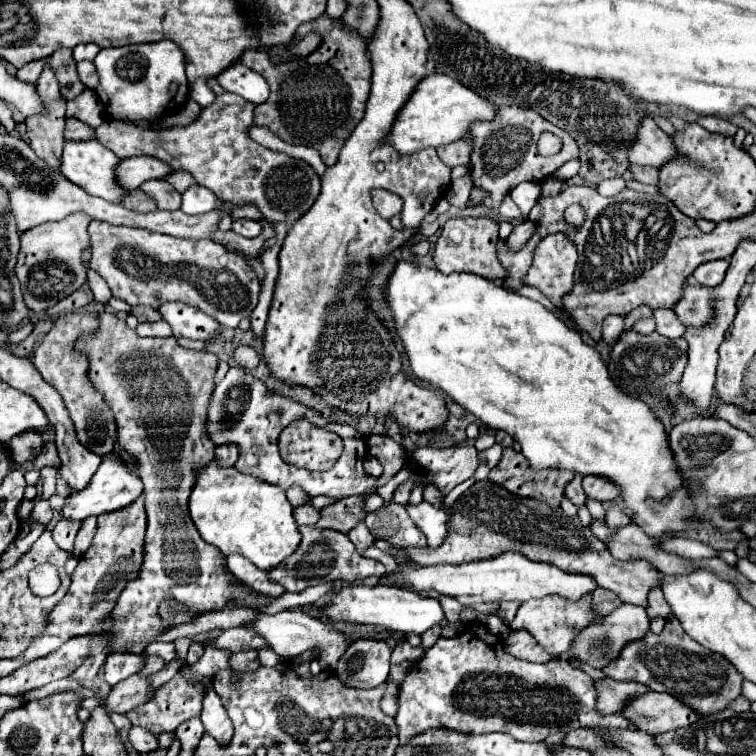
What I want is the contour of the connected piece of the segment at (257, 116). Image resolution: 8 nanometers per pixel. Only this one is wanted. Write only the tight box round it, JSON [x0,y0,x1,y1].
[242,15,372,167]

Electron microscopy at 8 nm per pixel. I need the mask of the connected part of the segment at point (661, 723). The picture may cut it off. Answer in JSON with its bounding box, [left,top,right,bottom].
[622,691,702,735]

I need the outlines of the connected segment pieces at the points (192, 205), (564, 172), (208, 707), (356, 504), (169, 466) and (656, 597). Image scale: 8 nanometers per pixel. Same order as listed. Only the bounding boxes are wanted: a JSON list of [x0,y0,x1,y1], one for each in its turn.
[[182,185,216,215],[552,159,580,179],[200,687,232,745],[316,497,366,533],[76,313,272,651],[648,589,672,619]]

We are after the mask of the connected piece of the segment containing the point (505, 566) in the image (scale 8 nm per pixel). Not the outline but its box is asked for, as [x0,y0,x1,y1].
[386,553,598,605]

